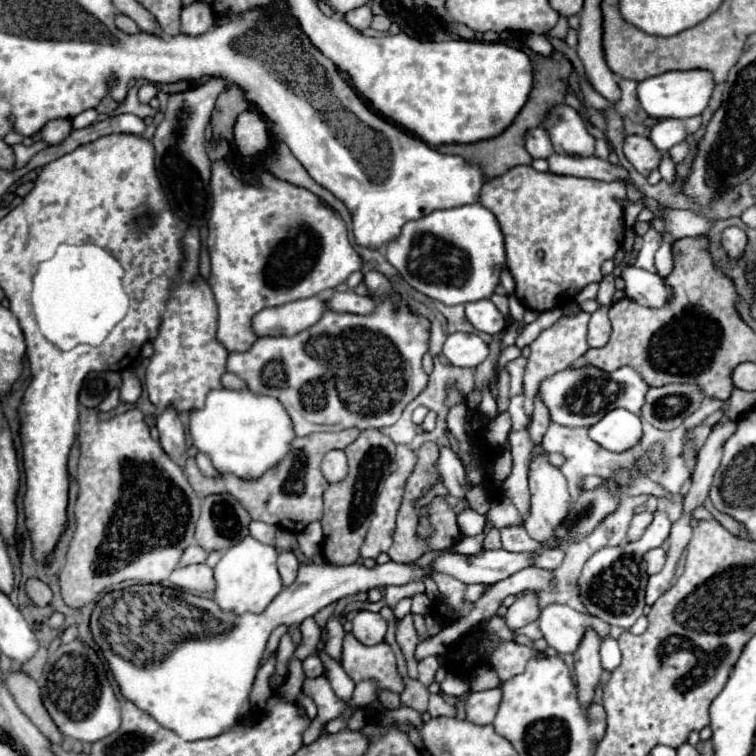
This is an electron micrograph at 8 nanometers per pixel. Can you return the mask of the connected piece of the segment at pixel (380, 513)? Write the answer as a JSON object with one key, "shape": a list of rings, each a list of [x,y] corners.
{"shape":[[[405,445],[397,447],[395,455],[397,469],[387,477],[383,491],[379,493],[377,507],[375,507],[375,517],[371,521],[369,533],[365,537],[365,543],[361,547],[361,557],[375,559],[379,553],[389,551],[393,543],[393,533],[395,533],[395,519],[397,511],[403,501],[405,493],[405,483],[411,477],[415,465],[417,465],[417,455]]]}

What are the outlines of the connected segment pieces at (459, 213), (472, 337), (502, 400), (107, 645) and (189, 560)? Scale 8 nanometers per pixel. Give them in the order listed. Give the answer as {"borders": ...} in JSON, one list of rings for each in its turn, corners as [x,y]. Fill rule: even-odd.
{"borders":[[[[481,203],[461,205],[461,207],[445,209],[445,211],[433,211],[421,219],[407,221],[401,229],[401,235],[385,245],[385,257],[413,289],[445,305],[459,305],[459,303],[489,299],[499,283],[501,269],[507,267],[505,243],[503,243],[499,223],[489,209],[483,209]]],[[[453,333],[443,345],[443,355],[457,367],[475,369],[489,355],[489,345],[475,333]]],[[[503,369],[499,375],[499,395],[497,395],[499,411],[507,411],[509,407],[509,373]]],[[[483,549],[477,555],[445,551],[427,567],[395,561],[377,565],[373,569],[367,569],[365,565],[333,567],[329,563],[309,563],[301,565],[295,583],[285,587],[259,615],[227,613],[213,599],[197,597],[177,589],[165,589],[161,585],[131,585],[127,589],[107,593],[95,605],[91,615],[91,633],[93,639],[99,641],[103,657],[107,659],[127,701],[133,701],[139,709],[155,717],[159,725],[175,731],[185,741],[211,739],[229,731],[251,709],[249,693],[253,687],[253,679],[259,669],[267,639],[277,625],[301,623],[329,603],[339,601],[347,595],[369,591],[373,587],[381,589],[387,585],[421,581],[425,577],[431,577],[431,573],[445,573],[467,585],[493,585],[529,567],[531,557],[531,553]],[[219,619],[229,627],[225,635],[215,633],[213,629],[213,621]]],[[[191,545],[185,549],[181,561],[179,561],[179,567],[187,567],[187,565],[193,565],[193,563],[203,563],[207,559],[207,551],[201,551],[201,547],[197,545]]]]}

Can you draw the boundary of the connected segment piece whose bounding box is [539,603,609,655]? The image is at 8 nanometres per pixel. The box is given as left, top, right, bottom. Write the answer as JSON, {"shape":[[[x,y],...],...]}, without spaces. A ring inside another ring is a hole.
{"shape":[[[547,605],[539,613],[539,629],[547,641],[549,647],[553,647],[557,653],[573,653],[577,645],[583,639],[585,627],[593,627],[599,637],[609,635],[609,625],[603,623],[597,617],[579,613],[567,605]]]}

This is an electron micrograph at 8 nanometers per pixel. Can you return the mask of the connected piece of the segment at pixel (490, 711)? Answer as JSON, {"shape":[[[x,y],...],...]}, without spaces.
{"shape":[[[489,689],[479,693],[469,693],[465,701],[465,719],[475,725],[489,725],[497,715],[497,703],[501,703],[501,691]]]}

